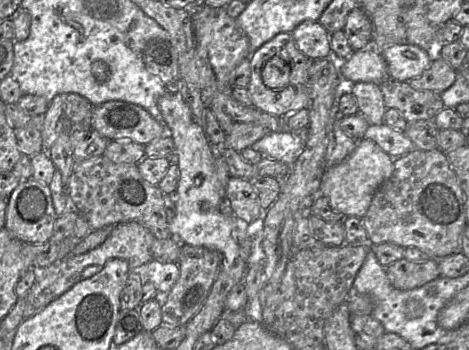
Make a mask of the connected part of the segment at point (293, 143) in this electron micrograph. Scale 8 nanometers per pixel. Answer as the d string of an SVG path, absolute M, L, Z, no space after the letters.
M284 130L281 132L268 132L251 148L260 152L264 157L285 163L292 169L304 146L305 142L298 133Z

